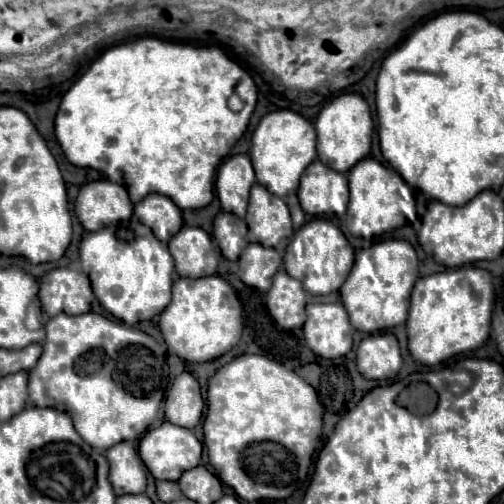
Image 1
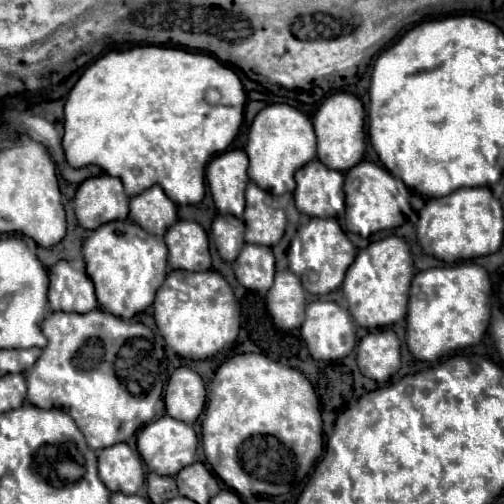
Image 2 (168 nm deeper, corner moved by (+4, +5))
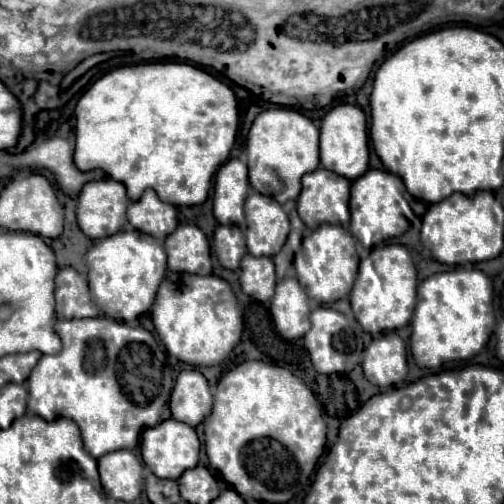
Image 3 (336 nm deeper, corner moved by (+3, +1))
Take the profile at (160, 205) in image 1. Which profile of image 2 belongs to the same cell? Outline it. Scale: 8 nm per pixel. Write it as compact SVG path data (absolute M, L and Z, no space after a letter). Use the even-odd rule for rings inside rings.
M155 185L155 187L131 197L129 217L137 225L141 225L147 233L163 237L165 231L177 221L177 207L163 193L163 189Z

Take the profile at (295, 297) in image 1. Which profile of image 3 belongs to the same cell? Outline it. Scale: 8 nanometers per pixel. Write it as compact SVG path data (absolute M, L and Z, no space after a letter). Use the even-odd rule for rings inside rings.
M298 279L278 281L270 311L276 329L284 339L300 339L308 331L308 295L300 287Z

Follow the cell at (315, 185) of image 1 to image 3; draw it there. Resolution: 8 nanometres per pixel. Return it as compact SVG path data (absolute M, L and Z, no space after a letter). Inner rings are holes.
M316 169L302 177L298 215L308 229L322 223L348 225L350 181L328 169Z

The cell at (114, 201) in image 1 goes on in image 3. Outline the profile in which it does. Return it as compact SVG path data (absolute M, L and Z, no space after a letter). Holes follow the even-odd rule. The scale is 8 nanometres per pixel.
M114 179L90 181L78 197L78 225L90 239L104 239L126 225L128 195Z

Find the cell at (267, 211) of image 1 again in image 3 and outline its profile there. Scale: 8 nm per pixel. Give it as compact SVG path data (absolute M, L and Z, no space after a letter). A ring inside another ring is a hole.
M252 193L244 203L248 251L256 257L274 257L286 243L290 223L282 205L274 197Z

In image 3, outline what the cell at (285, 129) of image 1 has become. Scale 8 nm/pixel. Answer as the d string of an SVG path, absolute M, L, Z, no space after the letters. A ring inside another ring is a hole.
M266 109L262 111L248 133L246 157L250 171L250 185L262 193L274 197L278 203L286 203L300 195L300 179L312 173L318 165L318 127L294 109Z

